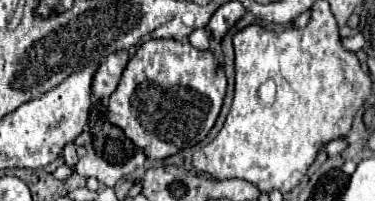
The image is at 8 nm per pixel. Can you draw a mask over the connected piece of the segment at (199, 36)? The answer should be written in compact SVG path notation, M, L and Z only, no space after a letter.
M196 29L196 31L188 37L188 41L190 41L194 47L206 51L206 49L208 49L208 43L210 43L210 35L208 35L206 29Z

